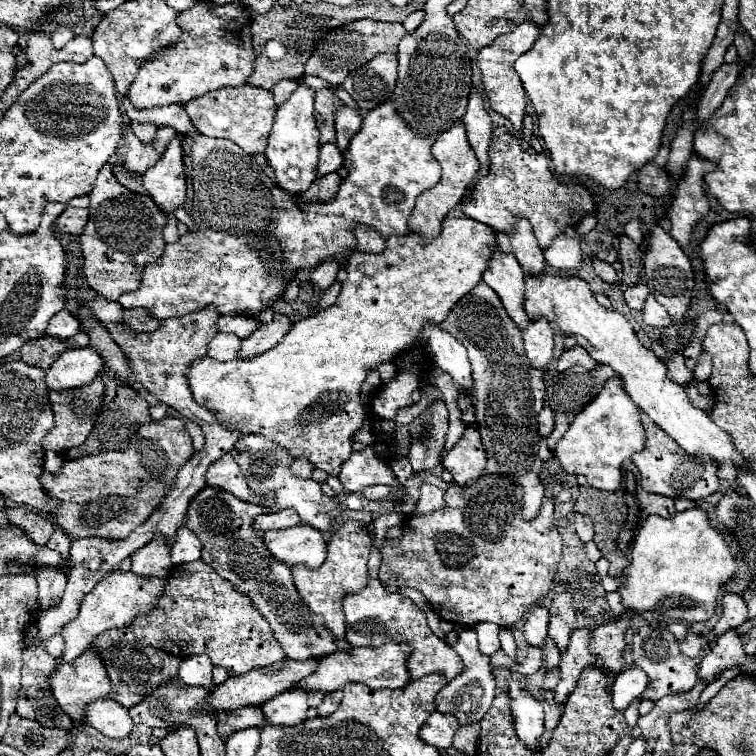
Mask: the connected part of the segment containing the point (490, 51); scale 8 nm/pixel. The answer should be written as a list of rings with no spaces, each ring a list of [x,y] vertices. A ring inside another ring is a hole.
[[[524,22],[514,32],[500,36],[490,46],[486,46],[478,52],[478,66],[480,66],[480,72],[482,72],[484,92],[490,100],[490,108],[494,112],[502,114],[504,118],[508,118],[516,130],[522,128],[522,118],[524,118],[524,108],[526,108],[526,92],[524,92],[524,88],[520,84],[520,78],[514,70],[514,62],[520,54],[524,54],[526,50],[530,50],[534,46],[538,36],[540,36],[540,28],[536,24]]]

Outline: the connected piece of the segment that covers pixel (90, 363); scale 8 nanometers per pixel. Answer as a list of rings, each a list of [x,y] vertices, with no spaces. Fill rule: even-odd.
[[[90,346],[62,352],[46,372],[46,384],[52,390],[80,388],[90,384],[104,368],[102,358]]]

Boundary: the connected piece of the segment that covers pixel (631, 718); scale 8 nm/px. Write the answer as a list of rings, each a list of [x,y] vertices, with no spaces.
[[[638,698],[634,699],[624,712],[625,720],[631,728],[637,725],[639,718],[638,708],[641,702],[642,701],[638,700]]]

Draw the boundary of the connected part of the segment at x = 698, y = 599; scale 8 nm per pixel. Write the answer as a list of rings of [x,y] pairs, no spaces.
[[[694,506],[684,512],[674,514],[670,518],[648,516],[636,536],[636,542],[632,548],[632,564],[628,568],[624,568],[624,572],[626,572],[626,588],[618,590],[622,596],[624,608],[632,608],[636,612],[658,610],[666,618],[678,618],[678,620],[692,624],[692,622],[706,622],[714,614],[716,592],[730,578],[734,578],[736,558],[730,552],[730,546],[726,544],[724,534],[718,532],[710,524],[706,510],[700,506]]]

